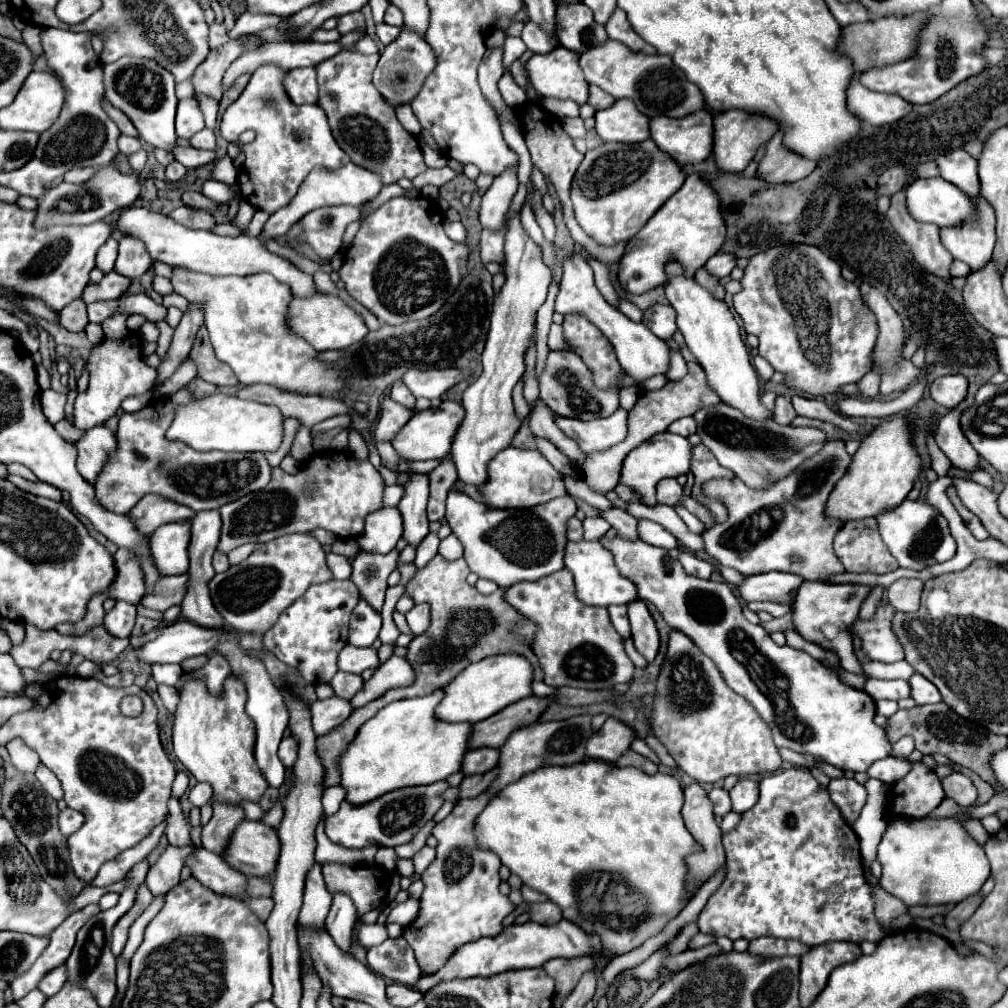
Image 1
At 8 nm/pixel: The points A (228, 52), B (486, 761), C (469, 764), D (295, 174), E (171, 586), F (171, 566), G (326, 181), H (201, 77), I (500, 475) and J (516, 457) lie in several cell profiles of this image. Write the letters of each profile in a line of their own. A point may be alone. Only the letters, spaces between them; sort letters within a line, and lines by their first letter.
A H
B C
D
E
F
G
I J

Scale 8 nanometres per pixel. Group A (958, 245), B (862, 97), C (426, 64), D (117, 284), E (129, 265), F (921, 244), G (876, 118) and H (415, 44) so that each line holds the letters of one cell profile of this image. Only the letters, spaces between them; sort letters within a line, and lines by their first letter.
A
B G
C H
D
E
F

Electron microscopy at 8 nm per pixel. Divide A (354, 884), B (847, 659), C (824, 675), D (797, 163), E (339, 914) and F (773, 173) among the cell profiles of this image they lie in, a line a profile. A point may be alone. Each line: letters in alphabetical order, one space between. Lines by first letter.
A
B
C
D F
E

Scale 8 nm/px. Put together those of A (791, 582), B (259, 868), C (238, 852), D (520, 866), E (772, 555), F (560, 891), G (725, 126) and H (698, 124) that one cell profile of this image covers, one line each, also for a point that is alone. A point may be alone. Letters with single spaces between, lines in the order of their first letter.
A
B C
D F
E
G
H

